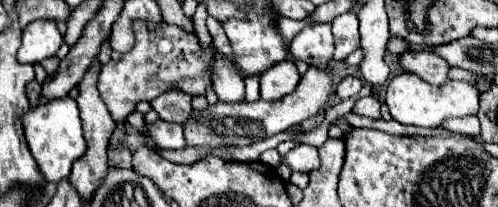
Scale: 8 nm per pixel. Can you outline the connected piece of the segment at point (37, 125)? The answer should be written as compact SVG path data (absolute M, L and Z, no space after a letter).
M64 97L64 99L38 105L22 115L22 125L24 125L24 133L28 139L32 157L36 159L44 179L56 183L68 177L72 163L86 151L86 139L82 135L82 123L80 123L76 101L70 97Z

